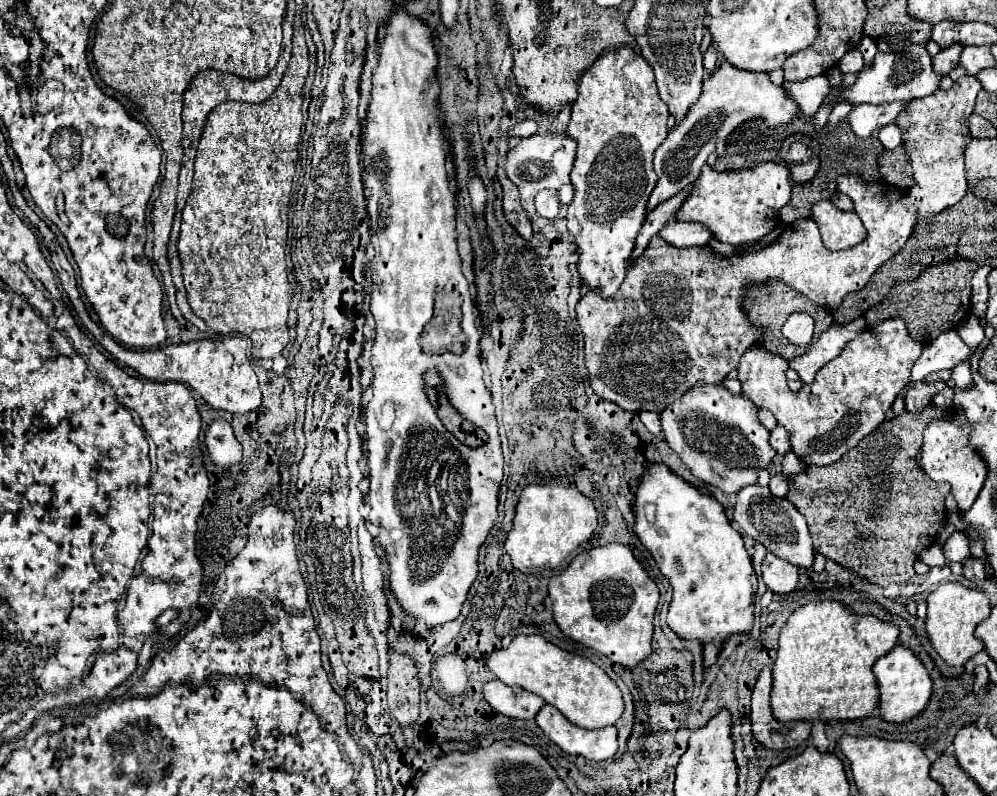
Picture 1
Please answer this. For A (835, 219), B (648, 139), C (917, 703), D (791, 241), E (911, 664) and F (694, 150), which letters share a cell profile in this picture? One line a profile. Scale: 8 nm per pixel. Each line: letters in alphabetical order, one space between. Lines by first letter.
A
B
C E
D
F

